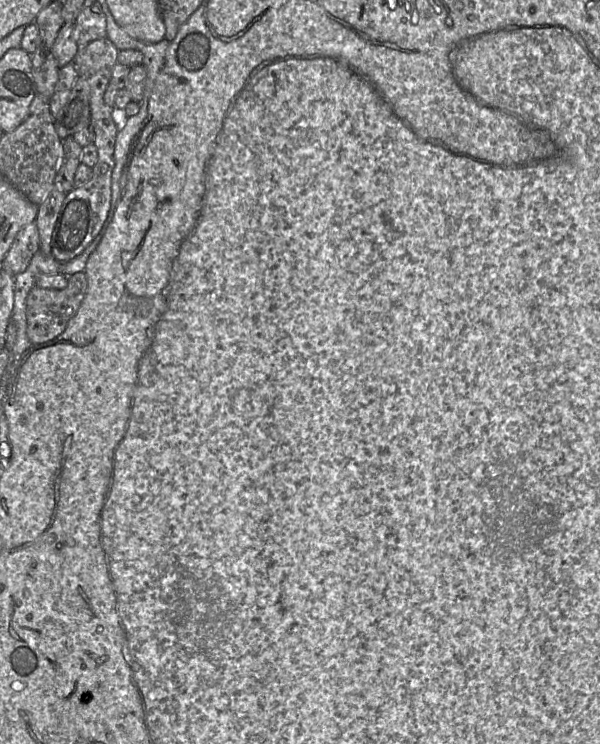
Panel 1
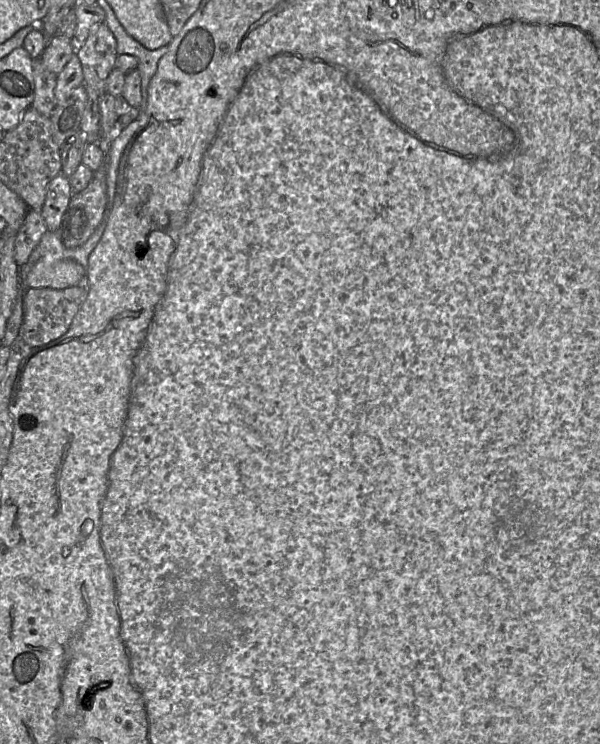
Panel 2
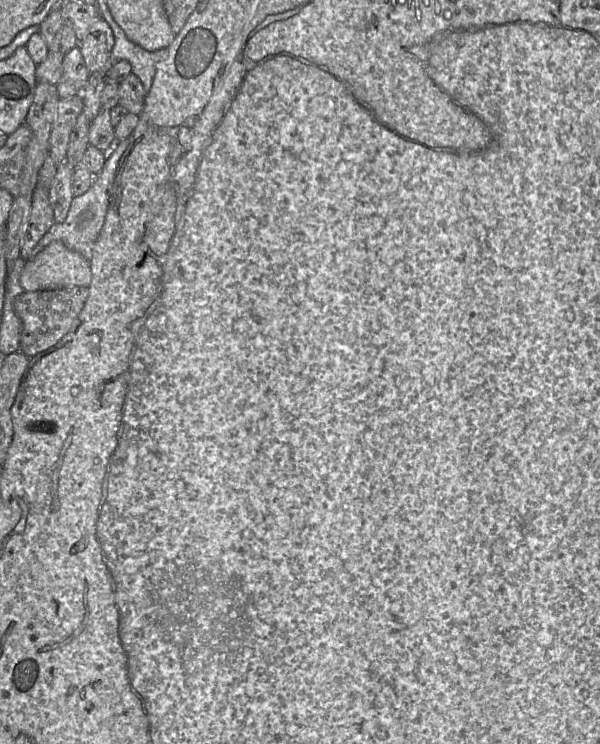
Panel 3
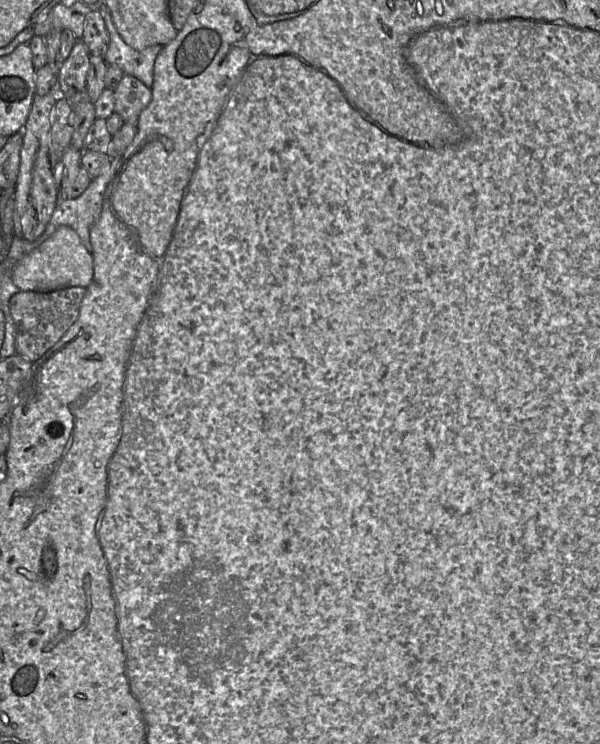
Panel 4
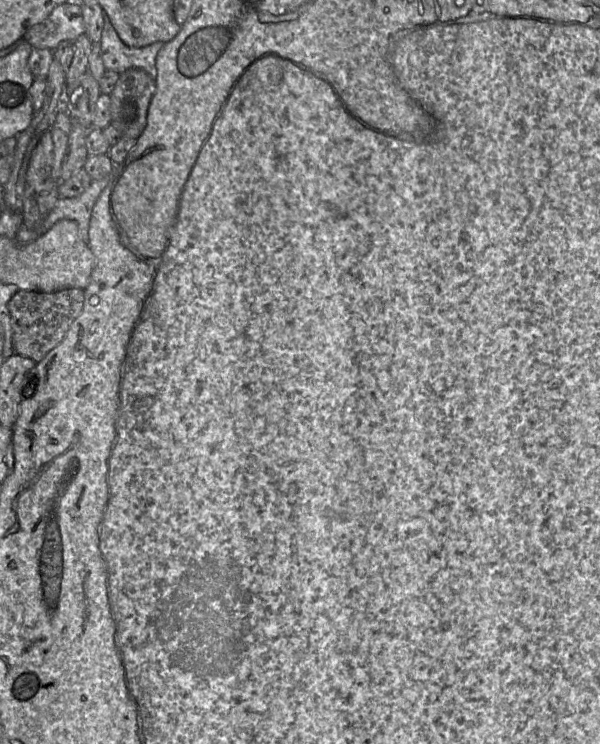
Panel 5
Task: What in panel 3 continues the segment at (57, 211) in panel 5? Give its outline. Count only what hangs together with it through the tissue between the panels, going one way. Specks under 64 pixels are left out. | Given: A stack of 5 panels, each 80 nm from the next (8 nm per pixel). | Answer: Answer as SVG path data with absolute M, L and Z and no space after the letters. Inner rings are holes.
M114 139L112 147L105 153L106 161L102 171L98 175L93 176L93 183L90 189L81 196L73 197L67 217L62 223L54 223L46 234L40 239L33 248L28 260L32 260L44 248L53 241L61 241L68 249L81 254L86 260L92 258L93 246L104 225L110 198L110 187L113 183L119 161L129 146L129 139L118 141Z

